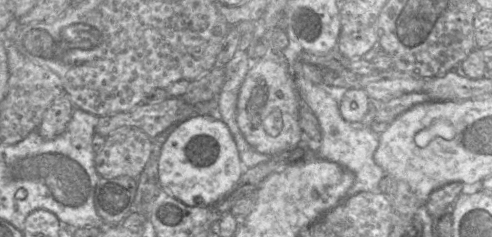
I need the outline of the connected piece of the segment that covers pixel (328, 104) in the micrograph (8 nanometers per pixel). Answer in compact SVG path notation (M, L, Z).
M296 75L294 82L301 102L316 116L322 129L317 157L335 162L355 175L355 182L346 198L361 192L381 193L379 183L386 173L374 161L374 154L380 144L380 135L363 124L351 124L345 121L339 110L338 95L328 86L315 85L301 75Z

